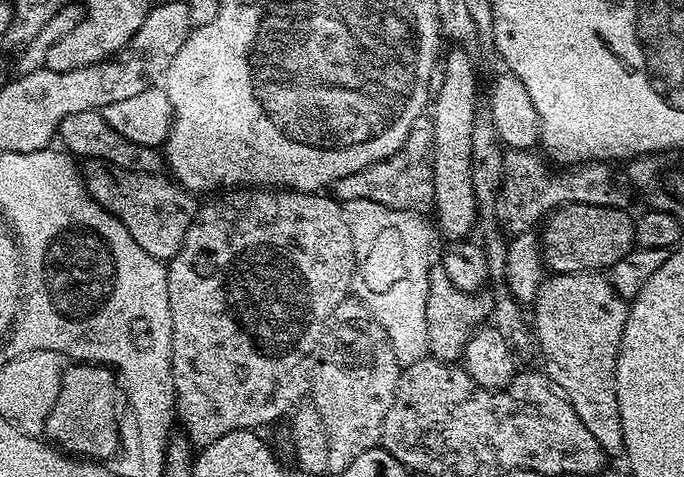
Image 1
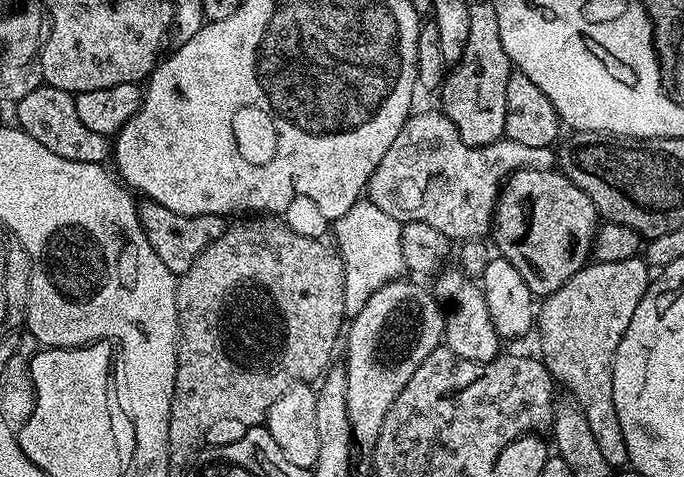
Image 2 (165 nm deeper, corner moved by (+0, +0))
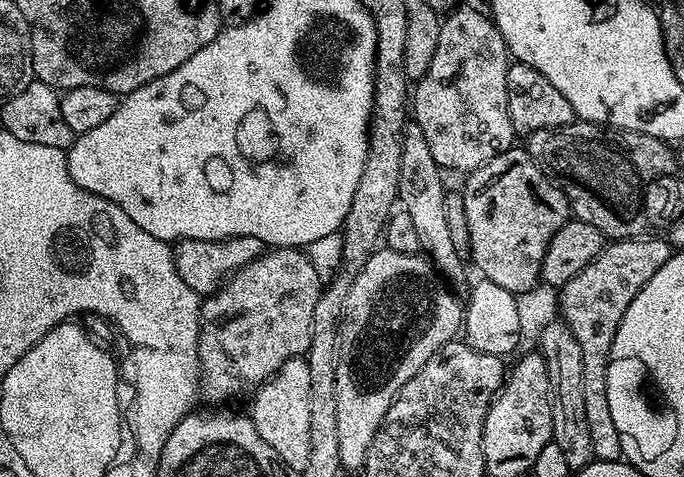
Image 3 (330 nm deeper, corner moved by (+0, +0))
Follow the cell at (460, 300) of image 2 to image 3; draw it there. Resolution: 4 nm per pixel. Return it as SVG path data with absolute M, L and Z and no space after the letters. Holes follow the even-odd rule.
M415 122L408 123L404 128L402 142L398 204L402 211L410 214L410 219L414 222L423 255L431 260L432 267L445 281L455 285L454 283L460 284L464 280L466 260L458 254L453 239L450 238L450 227L446 222L446 187L444 188L444 180L440 176L443 176L442 170L434 162L434 154L430 154L430 145L426 142L426 134L422 134L422 126Z

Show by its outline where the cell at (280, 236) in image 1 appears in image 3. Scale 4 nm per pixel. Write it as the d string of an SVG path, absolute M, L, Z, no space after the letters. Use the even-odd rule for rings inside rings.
M272 248L265 251L263 256L257 260L251 260L246 266L242 266L238 271L232 273L223 285L216 289L211 296L203 297L200 306L200 341L198 342L198 358L200 359L200 390L203 399L209 400L209 405L220 406L223 400L232 400L235 396L240 396L243 392L247 394L255 393L260 385L269 380L290 358L304 356L310 346L310 322L314 318L314 306L318 303L322 291L322 281L318 270L310 262L307 251L298 248Z

